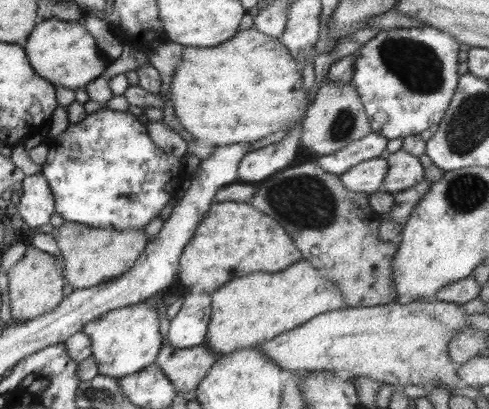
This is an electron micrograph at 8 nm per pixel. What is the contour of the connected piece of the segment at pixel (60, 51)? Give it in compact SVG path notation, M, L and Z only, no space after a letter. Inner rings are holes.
M53 17L36 25L27 38L24 52L31 68L41 78L55 88L60 86L72 91L83 90L93 80L103 76L110 63L82 22L64 22Z

